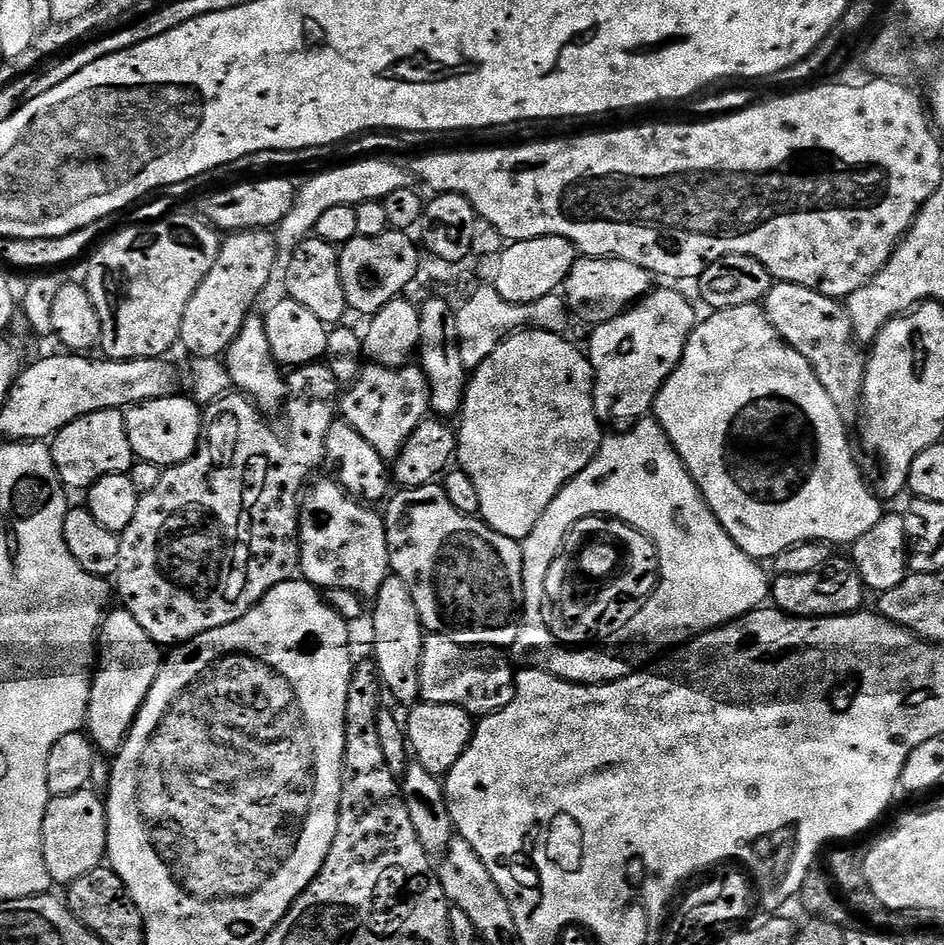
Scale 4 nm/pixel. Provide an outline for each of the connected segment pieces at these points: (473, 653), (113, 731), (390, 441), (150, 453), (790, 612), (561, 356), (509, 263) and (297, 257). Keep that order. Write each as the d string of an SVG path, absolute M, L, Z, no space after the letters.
M434 632L424 637L418 686L423 703L458 706L473 718L483 718L502 711L516 697L516 672L513 661L499 648L459 644Z
M117 610L105 615L100 625L98 663L92 677L86 725L87 735L92 737L93 744L101 753L115 754L120 751L142 702L146 702L146 694L150 694L150 686L154 686L161 663L161 645L153 642L150 634L134 622L129 612Z
M409 362L402 368L369 363L361 367L360 377L347 385L338 412L346 423L362 434L362 438L366 438L366 442L370 442L370 446L374 446L374 450L378 450L385 462L392 462L410 434L414 434L429 415L431 400L424 369L415 363Z
M163 396L150 402L134 404L127 409L124 418L126 434L137 460L159 464L161 469L165 469L186 462L194 455L200 445L202 408L195 400L184 396Z
M833 558L810 574L776 576L770 584L770 600L785 616L845 616L861 611L866 589L851 559Z
M533 328L531 330L521 330L507 336L499 346L490 354L490 358L483 360L481 364L467 377L466 387L464 390L464 402L460 406L458 421L458 435L456 437L456 454L455 459L458 461L459 471L465 472L474 482L474 490L478 490L478 502L480 503L479 519L483 520L488 527L492 528L498 534L517 542L523 542L534 530L534 522L542 518L542 510L554 502L554 498L561 490L572 481L575 476L586 466L600 449L600 443L605 438L605 433L600 432L602 422L594 410L594 398L592 397L592 363L588 361L587 355L580 352L571 344L570 341L558 332L546 332L542 328Z
M543 236L533 240L517 240L509 243L500 253L496 264L496 293L506 302L529 304L546 298L557 290L563 289L564 279L570 274L578 259L576 247L566 238Z
M311 235L291 249L288 265L284 268L284 288L287 299L306 306L314 318L318 318L326 326L336 326L341 323L344 315L349 315L350 309L346 302L346 290L342 286L340 273L340 254L337 245L319 240Z

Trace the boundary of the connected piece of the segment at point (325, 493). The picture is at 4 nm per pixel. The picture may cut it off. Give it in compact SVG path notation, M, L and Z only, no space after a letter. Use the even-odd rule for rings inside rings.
M335 479L320 480L305 491L300 510L300 567L299 575L309 584L321 590L341 588L354 590L362 598L375 597L384 579L390 574L388 566L388 547L384 517L379 511L352 499Z

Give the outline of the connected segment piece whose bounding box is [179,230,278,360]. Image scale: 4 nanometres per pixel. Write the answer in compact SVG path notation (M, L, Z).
M253 230L231 233L221 243L220 253L202 286L194 290L186 314L182 314L179 343L189 352L189 357L215 360L223 357L229 346L238 338L246 318L253 311L256 299L272 280L276 268L278 240L271 231Z

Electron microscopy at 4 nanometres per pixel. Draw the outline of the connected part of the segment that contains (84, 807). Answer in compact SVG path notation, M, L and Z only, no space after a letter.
M92 790L49 799L42 822L42 854L53 885L73 884L82 874L90 874L90 870L105 863L107 829L108 810L105 801L101 797L99 800Z

